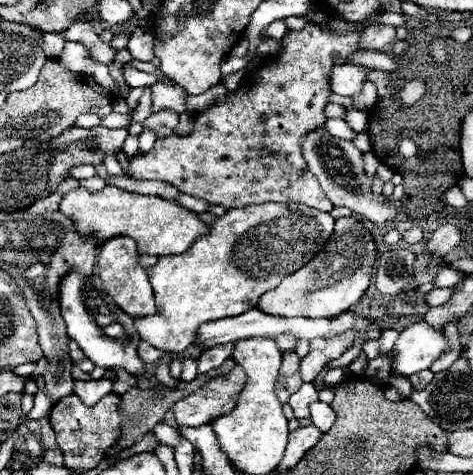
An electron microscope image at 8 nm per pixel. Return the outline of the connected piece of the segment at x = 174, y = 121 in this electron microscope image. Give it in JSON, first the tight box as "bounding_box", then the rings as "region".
{"bounding_box":[142,112,178,136],"region":[[[156,112],[156,116],[148,116],[142,126],[158,136],[172,136],[178,126],[178,116],[174,112]]]}

